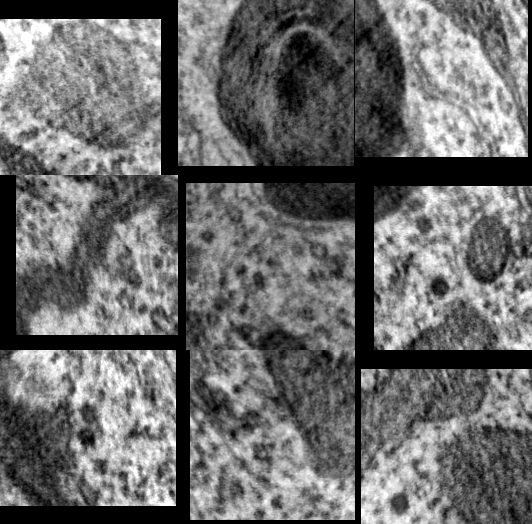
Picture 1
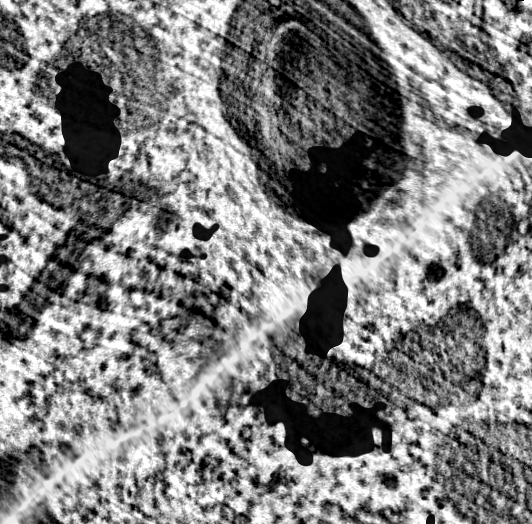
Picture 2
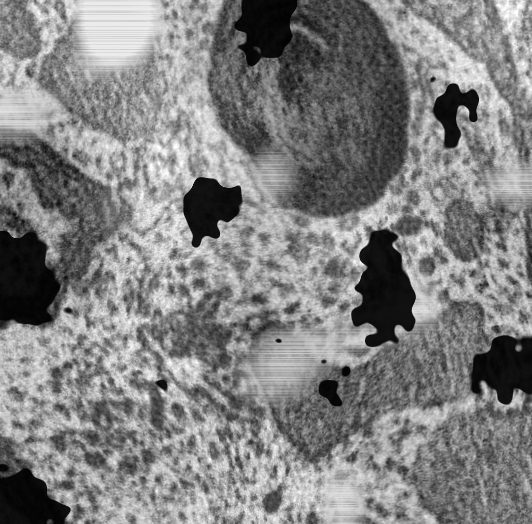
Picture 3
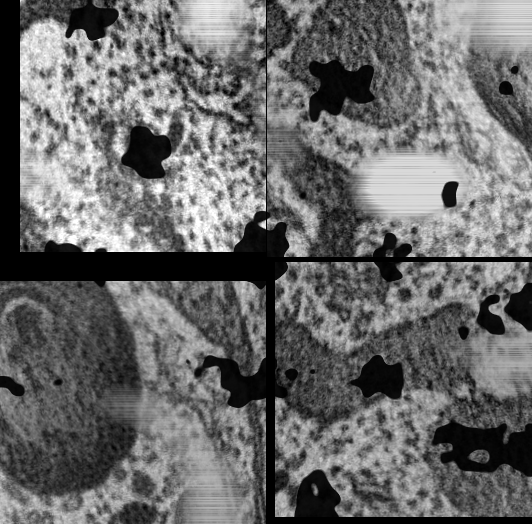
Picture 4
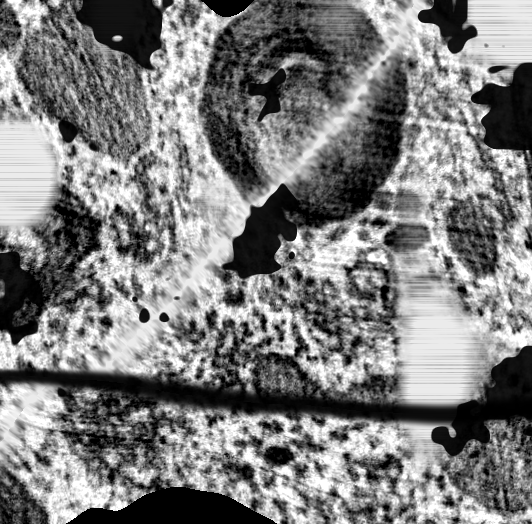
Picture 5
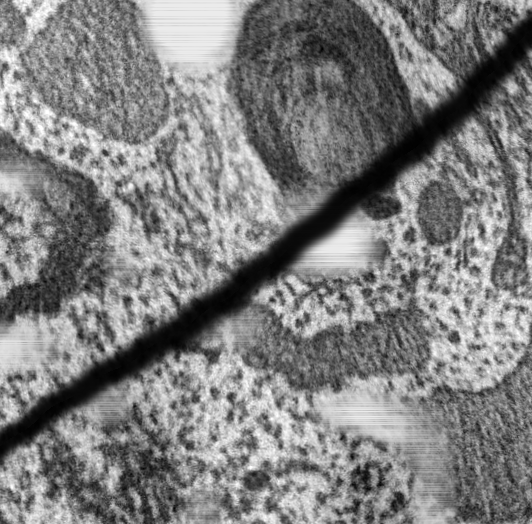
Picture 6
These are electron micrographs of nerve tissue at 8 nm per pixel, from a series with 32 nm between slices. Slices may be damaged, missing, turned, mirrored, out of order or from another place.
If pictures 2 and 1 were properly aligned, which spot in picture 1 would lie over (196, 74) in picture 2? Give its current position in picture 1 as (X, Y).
(194, 74)

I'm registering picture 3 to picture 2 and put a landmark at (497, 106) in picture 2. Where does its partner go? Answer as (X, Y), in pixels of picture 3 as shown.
(493, 87)

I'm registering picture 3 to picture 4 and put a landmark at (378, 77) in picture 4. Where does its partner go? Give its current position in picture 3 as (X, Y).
(120, 91)

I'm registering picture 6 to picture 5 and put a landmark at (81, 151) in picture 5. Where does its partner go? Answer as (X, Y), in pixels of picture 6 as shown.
(92, 136)

